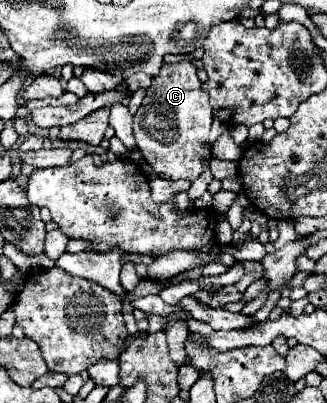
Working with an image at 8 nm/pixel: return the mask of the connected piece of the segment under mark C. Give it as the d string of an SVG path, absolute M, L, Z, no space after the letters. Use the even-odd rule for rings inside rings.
M189 59L163 63L161 73L153 79L143 105L135 113L133 135L137 149L161 179L195 181L209 165L211 145L207 137L213 121L213 109L209 105L209 95L201 91L201 81L195 71L197 69Z

